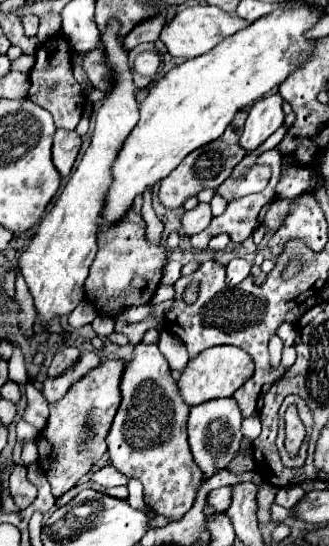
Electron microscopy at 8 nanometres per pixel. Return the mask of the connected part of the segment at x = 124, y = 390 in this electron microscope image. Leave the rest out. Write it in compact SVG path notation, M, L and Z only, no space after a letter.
M159 341L147 345L137 343L133 349L133 357L125 363L125 371L121 377L121 405L117 409L115 421L107 435L107 447L111 455L111 463L115 469L125 473L127 477L139 477L145 487L145 501L155 509L155 513L165 515L173 521L181 519L193 505L197 489L203 481L203 473L193 461L189 443L187 443L187 417L189 405L179 395L177 383L171 377L171 369L163 353L159 351Z

